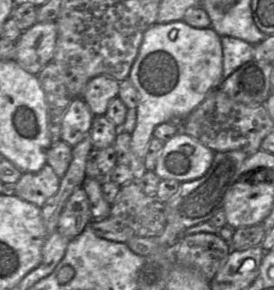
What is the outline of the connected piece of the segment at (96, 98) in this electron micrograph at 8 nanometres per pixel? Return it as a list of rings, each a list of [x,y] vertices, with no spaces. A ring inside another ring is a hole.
[[[99,75],[86,85],[82,99],[87,103],[94,116],[105,115],[108,105],[118,97],[119,81],[110,76]]]

